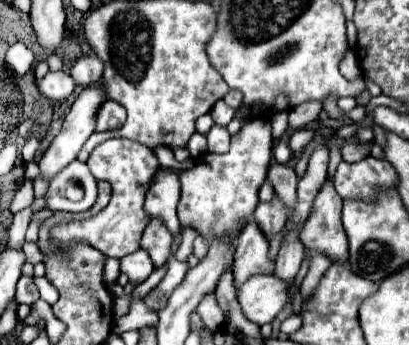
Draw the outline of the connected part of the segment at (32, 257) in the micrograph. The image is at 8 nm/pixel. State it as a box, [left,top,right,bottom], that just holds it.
[22,243,42,265]

